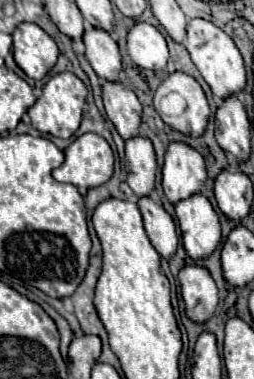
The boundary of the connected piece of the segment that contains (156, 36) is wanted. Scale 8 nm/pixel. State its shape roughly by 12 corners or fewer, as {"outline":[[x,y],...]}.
{"outline":[[137,21],[127,51],[141,69],[159,71],[169,49],[161,31]]}

